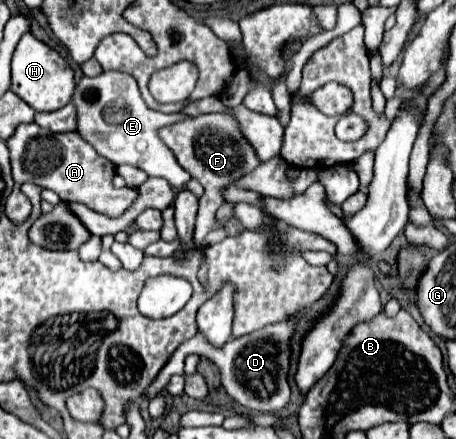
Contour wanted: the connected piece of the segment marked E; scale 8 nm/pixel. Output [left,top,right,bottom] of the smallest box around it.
[72,72,190,190]

